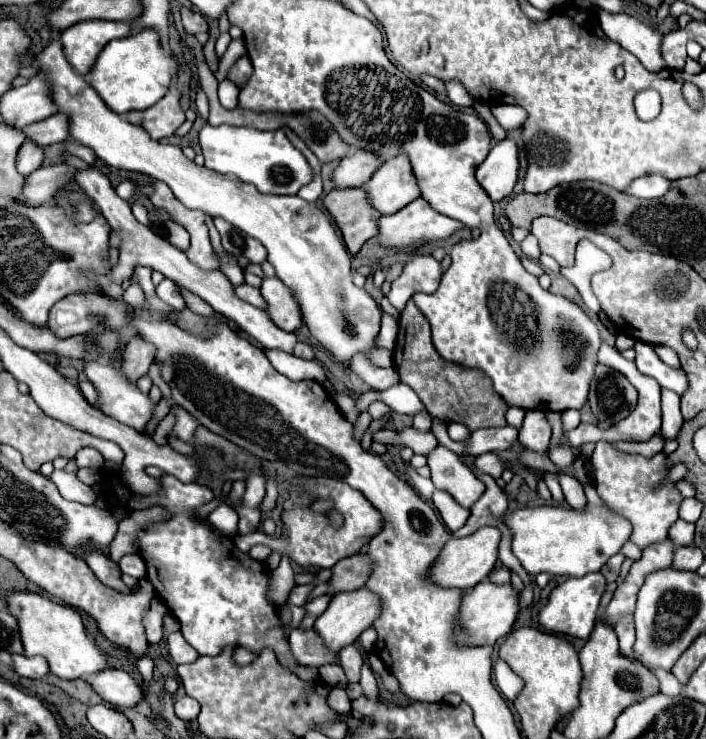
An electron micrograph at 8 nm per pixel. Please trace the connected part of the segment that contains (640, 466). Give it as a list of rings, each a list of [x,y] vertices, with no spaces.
[[[598,442],[590,456],[590,462],[594,466],[594,488],[598,496],[612,512],[618,512],[632,524],[630,542],[634,542],[638,548],[646,548],[650,544],[666,540],[668,528],[678,520],[678,502],[682,502],[682,496],[674,484],[660,486],[668,474],[666,456],[660,452],[654,458],[646,460],[640,454],[618,452],[608,442]]]

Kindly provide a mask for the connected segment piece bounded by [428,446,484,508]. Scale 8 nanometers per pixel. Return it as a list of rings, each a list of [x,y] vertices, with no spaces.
[[[436,446],[428,458],[428,466],[432,470],[434,486],[448,492],[462,508],[470,508],[484,494],[484,482],[462,464],[454,452]]]

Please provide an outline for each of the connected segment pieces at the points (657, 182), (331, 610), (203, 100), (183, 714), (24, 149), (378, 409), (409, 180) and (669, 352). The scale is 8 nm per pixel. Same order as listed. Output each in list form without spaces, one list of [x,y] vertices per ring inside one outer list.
[[[642,176],[628,186],[626,194],[638,198],[660,198],[668,192],[668,188],[670,188],[670,180],[662,176]]]
[[[354,590],[354,592],[342,592],[338,596],[334,596],[334,600],[328,604],[328,608],[324,610],[324,614],[320,614],[314,622],[314,630],[318,632],[318,636],[324,642],[324,648],[328,652],[338,654],[344,646],[352,644],[362,630],[370,628],[372,622],[376,620],[380,612],[380,600],[374,598],[374,594],[370,594],[368,590]]]
[[[198,87],[198,90],[196,91],[195,104],[198,114],[207,120],[209,116],[208,98],[200,87]]]
[[[182,694],[176,702],[174,702],[174,708],[176,708],[176,716],[184,722],[190,722],[190,720],[196,720],[198,712],[200,712],[200,704],[190,698],[188,694]]]
[[[24,142],[18,150],[18,158],[16,158],[16,170],[22,176],[28,176],[30,172],[34,172],[36,168],[40,168],[42,164],[42,148],[38,148],[32,142]]]
[[[372,402],[370,406],[368,406],[368,414],[372,416],[372,420],[382,420],[384,416],[388,416],[392,410],[386,406],[386,404],[382,404],[382,402]]]
[[[406,156],[386,160],[370,178],[370,182],[366,182],[364,190],[370,198],[370,206],[374,206],[374,210],[378,210],[382,216],[402,210],[420,196]]]
[[[654,346],[654,350],[659,358],[663,362],[666,362],[666,364],[673,368],[678,368],[680,366],[678,355],[672,348],[668,346]]]

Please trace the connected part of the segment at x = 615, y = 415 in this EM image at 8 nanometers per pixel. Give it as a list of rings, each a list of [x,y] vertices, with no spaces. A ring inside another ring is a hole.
[[[598,364],[590,382],[590,408],[600,422],[616,424],[624,420],[636,406],[636,388],[626,380],[624,374],[610,366]]]

